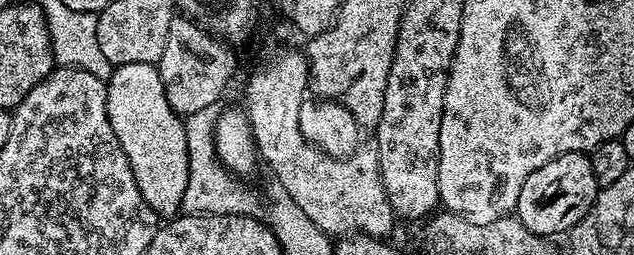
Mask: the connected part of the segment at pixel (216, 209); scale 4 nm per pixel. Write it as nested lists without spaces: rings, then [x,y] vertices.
[[[214,105],[199,112],[186,115],[187,163],[189,177],[186,180],[180,211],[184,214],[249,215],[254,217],[260,212],[258,196],[247,187],[239,184],[216,154],[215,126],[220,109]]]

